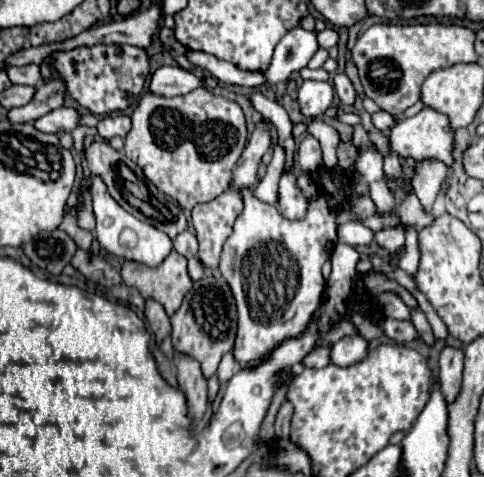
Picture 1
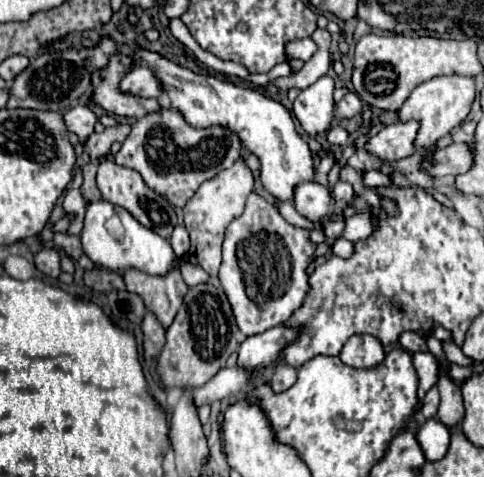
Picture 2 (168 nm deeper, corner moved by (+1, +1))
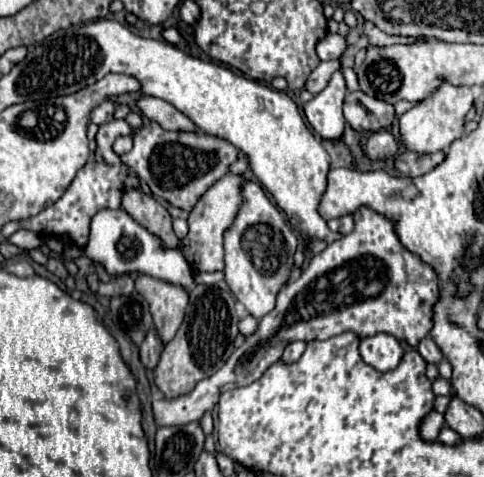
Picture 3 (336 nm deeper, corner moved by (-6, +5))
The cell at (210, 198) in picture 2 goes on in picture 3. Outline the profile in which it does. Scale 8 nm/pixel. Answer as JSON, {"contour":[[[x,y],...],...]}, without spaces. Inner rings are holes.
{"contour":[[[227,173],[219,179],[219,183],[213,183],[201,195],[193,211],[189,213],[189,235],[181,241],[181,253],[185,255],[193,271],[223,271],[223,235],[231,229],[239,207],[243,205],[243,183],[243,175]]]}

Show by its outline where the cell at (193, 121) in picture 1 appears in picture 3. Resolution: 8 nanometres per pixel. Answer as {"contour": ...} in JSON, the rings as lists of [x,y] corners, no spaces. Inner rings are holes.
{"contour":[[[151,121],[133,135],[133,149],[121,155],[121,161],[149,185],[155,197],[169,201],[171,205],[191,211],[197,199],[237,161],[239,149],[227,139],[207,135],[203,131],[167,131],[159,123]]]}

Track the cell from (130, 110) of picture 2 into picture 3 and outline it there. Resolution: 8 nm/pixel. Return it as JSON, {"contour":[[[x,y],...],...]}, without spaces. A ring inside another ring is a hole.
{"contour":[[[141,95],[137,99],[137,107],[147,119],[157,121],[163,129],[171,129],[171,131],[195,131],[197,129],[189,117],[185,117],[181,111],[177,111],[175,107],[171,107],[171,103],[163,99]]]}

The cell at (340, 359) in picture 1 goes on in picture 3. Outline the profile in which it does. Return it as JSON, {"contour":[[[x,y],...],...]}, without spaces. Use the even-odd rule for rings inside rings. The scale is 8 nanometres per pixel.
{"contour":[[[379,333],[373,337],[363,337],[359,343],[359,353],[363,361],[377,371],[391,371],[399,365],[403,357],[403,347],[393,335]]]}

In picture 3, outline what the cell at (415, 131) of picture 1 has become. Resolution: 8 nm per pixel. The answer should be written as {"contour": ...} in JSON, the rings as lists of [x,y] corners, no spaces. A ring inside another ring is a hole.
{"contour":[[[387,129],[381,131],[373,131],[367,139],[365,151],[371,159],[393,159],[399,151],[399,141],[395,139],[395,135]]]}

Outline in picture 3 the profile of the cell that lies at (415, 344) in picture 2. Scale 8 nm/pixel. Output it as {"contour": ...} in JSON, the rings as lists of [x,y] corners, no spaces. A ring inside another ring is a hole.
{"contour":[[[425,337],[425,339],[419,343],[417,351],[421,353],[421,357],[423,357],[427,363],[439,363],[439,361],[443,359],[439,347],[435,345],[435,341],[433,341],[431,337]]]}

